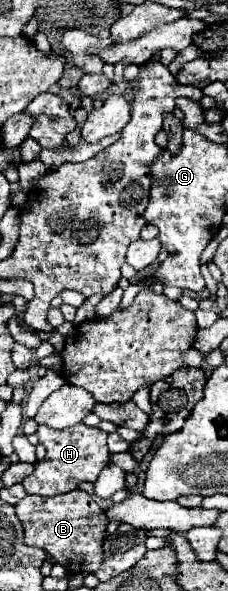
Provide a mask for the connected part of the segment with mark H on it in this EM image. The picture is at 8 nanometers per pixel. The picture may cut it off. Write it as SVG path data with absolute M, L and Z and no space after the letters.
M76 424L64 430L54 430L48 426L38 426L40 444L46 446L46 458L34 464L34 472L22 480L22 486L28 494L38 496L56 496L70 490L76 490L80 482L94 482L100 470L110 462L110 452L106 446L106 432L98 428L90 428L84 424Z

